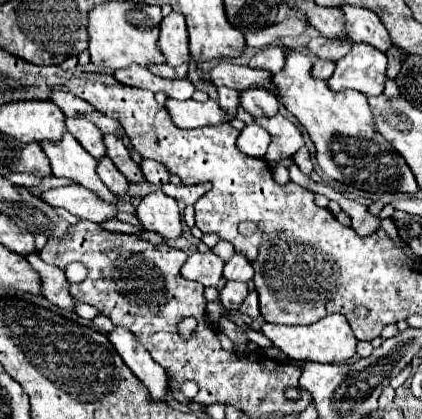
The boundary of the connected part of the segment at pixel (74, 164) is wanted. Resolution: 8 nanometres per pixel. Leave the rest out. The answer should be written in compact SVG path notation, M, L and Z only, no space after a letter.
M64 134L62 140L58 142L40 142L40 146L50 160L50 168L54 176L72 178L78 184L108 198L110 202L116 202L114 194L100 182L96 174L98 160L90 156L72 134Z

